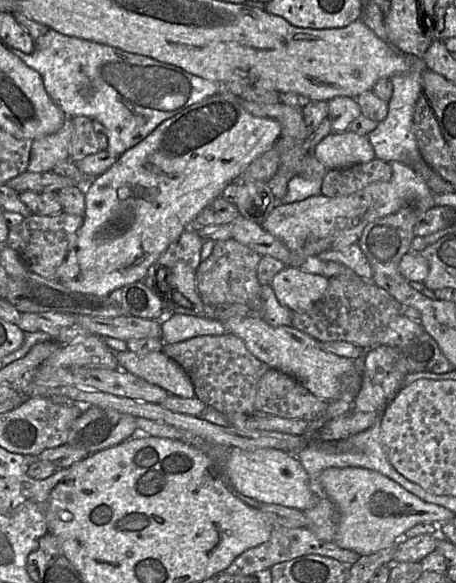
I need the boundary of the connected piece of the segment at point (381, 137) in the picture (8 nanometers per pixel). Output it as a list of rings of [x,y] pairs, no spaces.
[[[406,55],[410,58],[411,69],[406,73],[395,75],[391,78],[393,93],[388,101],[387,116],[381,121],[377,128],[367,135],[375,152],[375,159],[381,161],[399,161],[408,167],[423,159],[413,130],[413,115],[416,102],[422,92],[422,70],[425,69],[421,59],[414,55]]]

